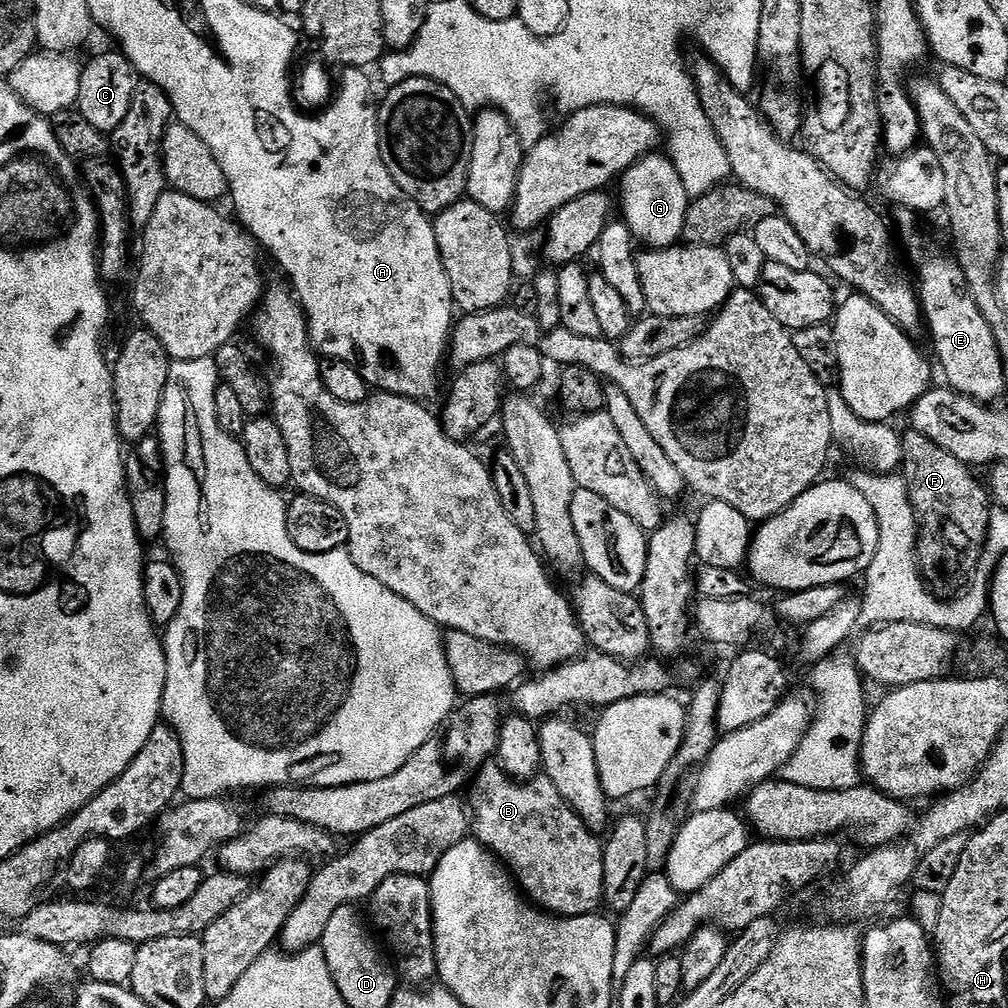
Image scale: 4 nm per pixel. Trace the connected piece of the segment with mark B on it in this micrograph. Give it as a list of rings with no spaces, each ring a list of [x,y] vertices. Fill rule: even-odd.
[[[489,762],[476,773],[471,781],[472,800],[470,799],[470,832],[471,835],[483,844],[497,860],[503,862],[509,873],[514,877],[517,885],[526,893],[527,899],[533,905],[539,906],[543,911],[558,916],[591,916],[601,911],[604,902],[604,845],[601,837],[584,825],[582,818],[572,809],[566,802],[566,798],[562,798],[562,794],[558,794],[558,786],[554,786],[554,782],[550,782],[550,778],[543,774],[537,774],[531,780],[521,781],[513,780],[500,767],[499,763]]]

